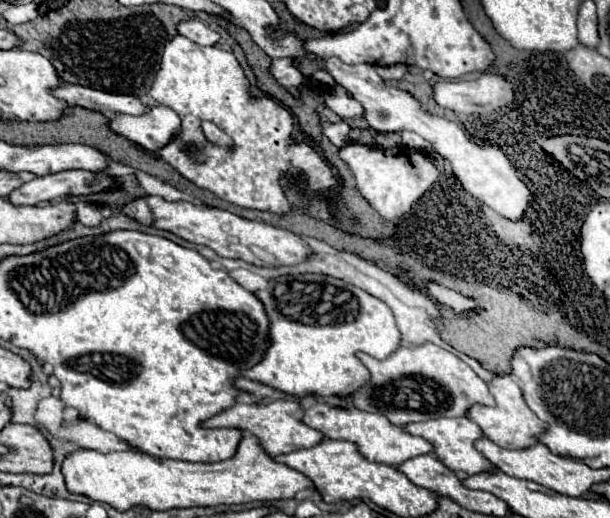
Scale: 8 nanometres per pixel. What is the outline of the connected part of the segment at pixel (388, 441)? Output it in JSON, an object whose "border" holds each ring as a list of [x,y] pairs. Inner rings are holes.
{"border":[[[316,402],[310,408],[304,410],[302,422],[318,432],[324,434],[324,438],[330,440],[344,440],[356,444],[358,452],[370,460],[370,462],[382,462],[388,466],[400,466],[404,460],[420,456],[420,454],[430,454],[432,446],[424,438],[406,434],[400,426],[394,426],[388,422],[388,418],[382,418],[382,414],[366,414],[362,410],[354,410],[352,406],[348,408],[336,408],[326,402]]]}

